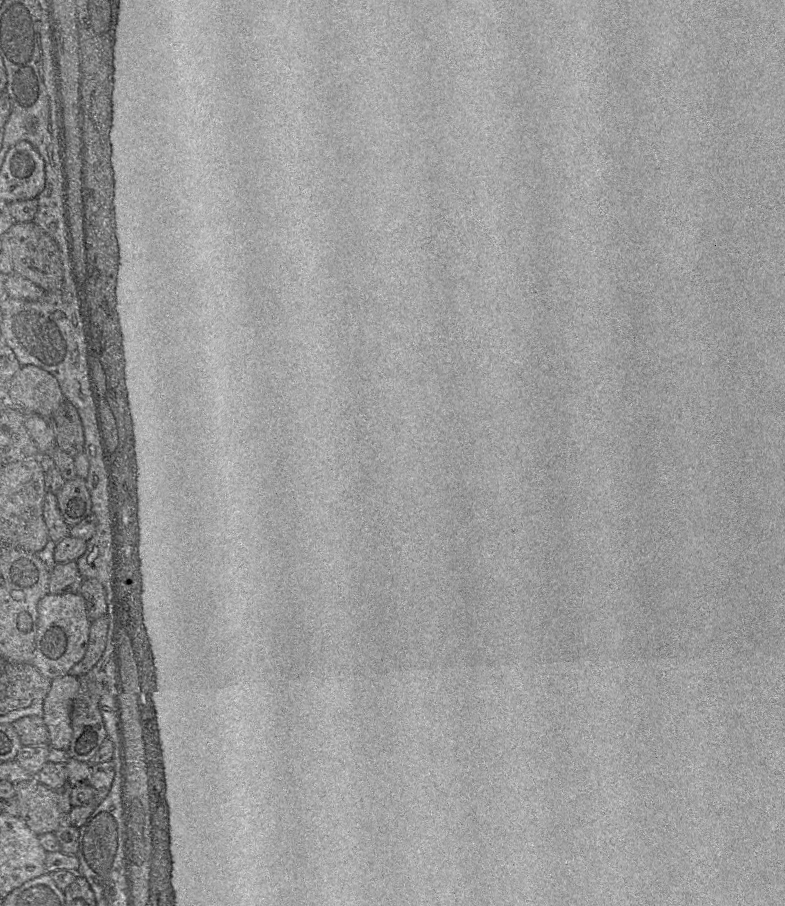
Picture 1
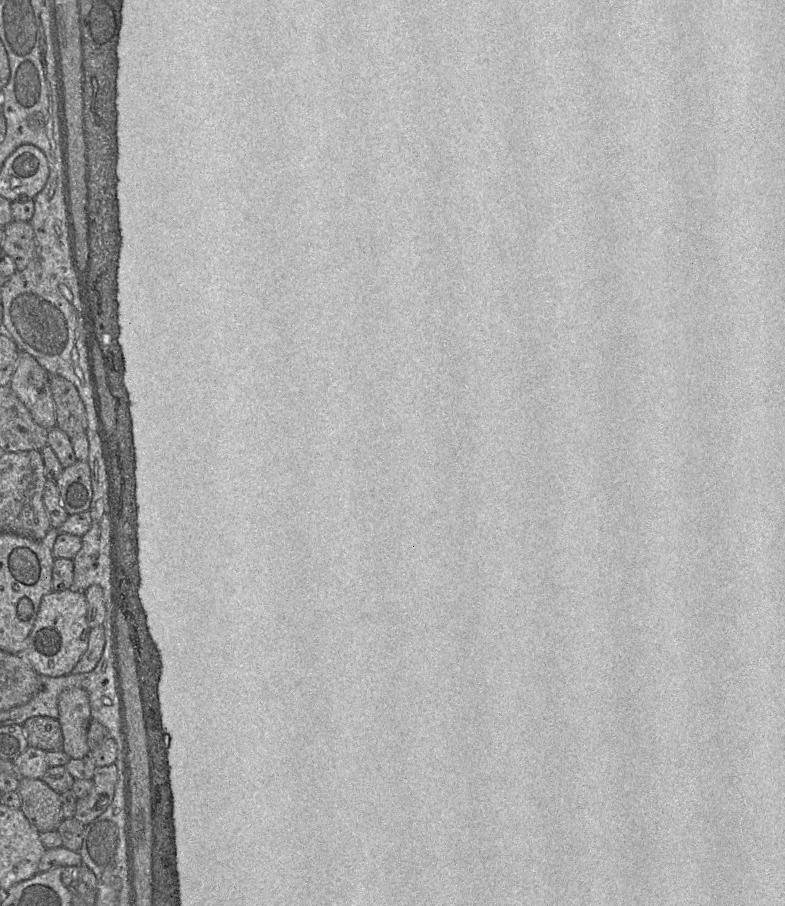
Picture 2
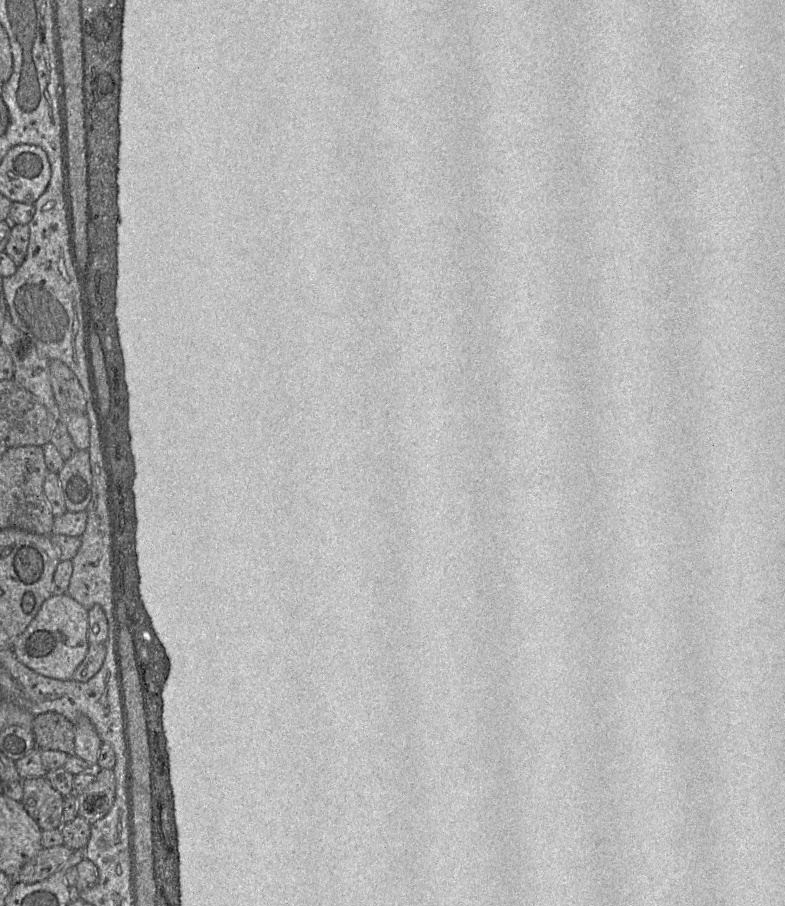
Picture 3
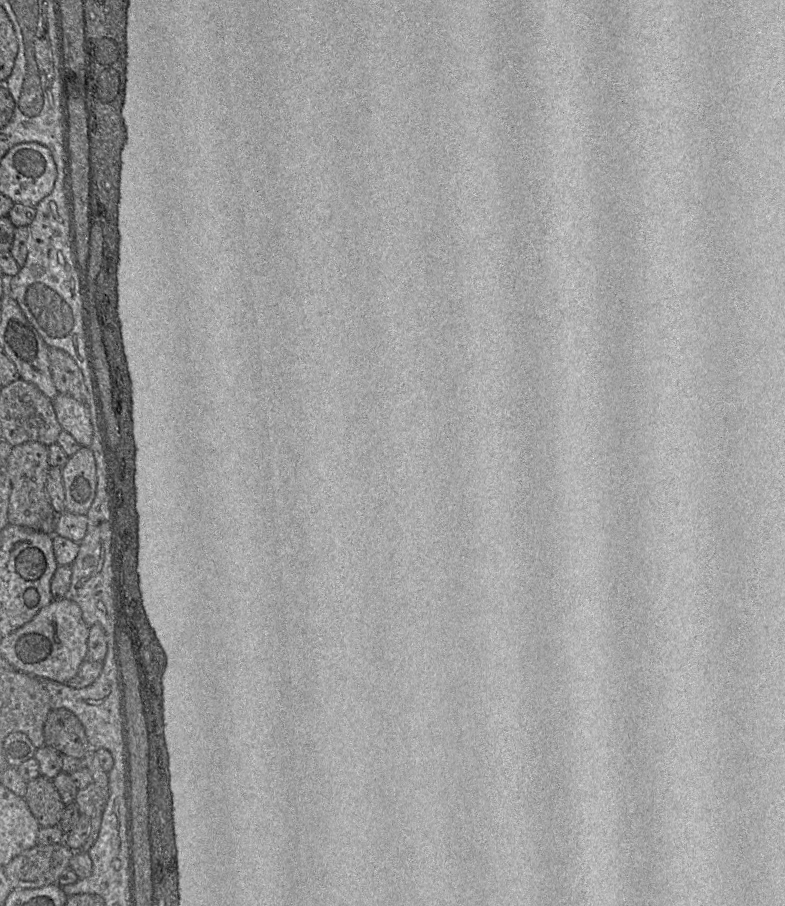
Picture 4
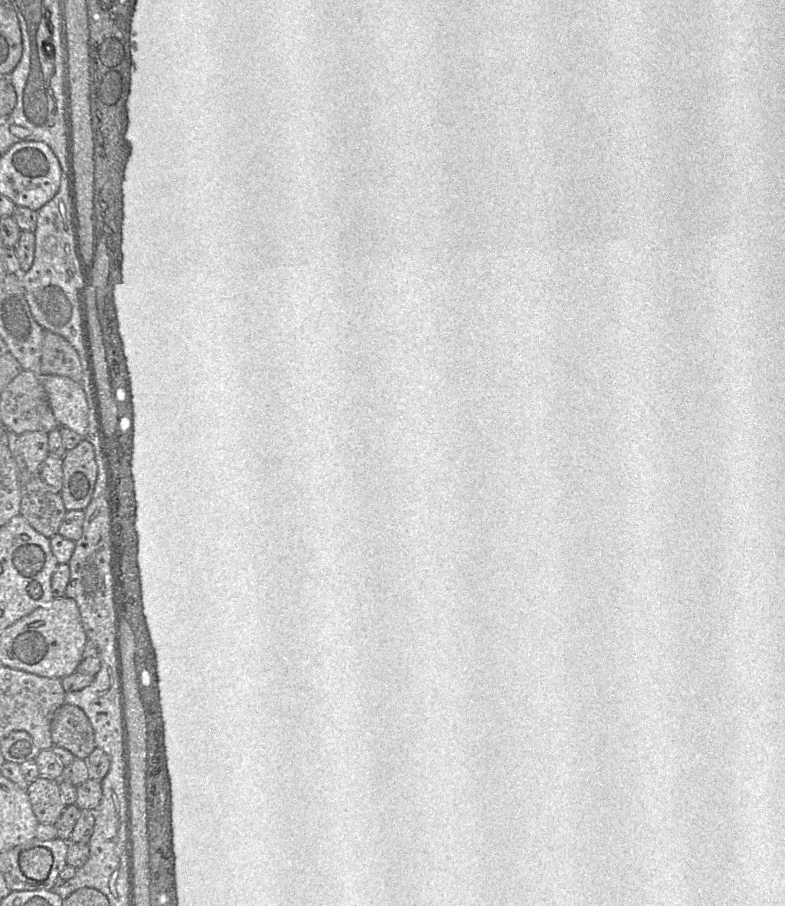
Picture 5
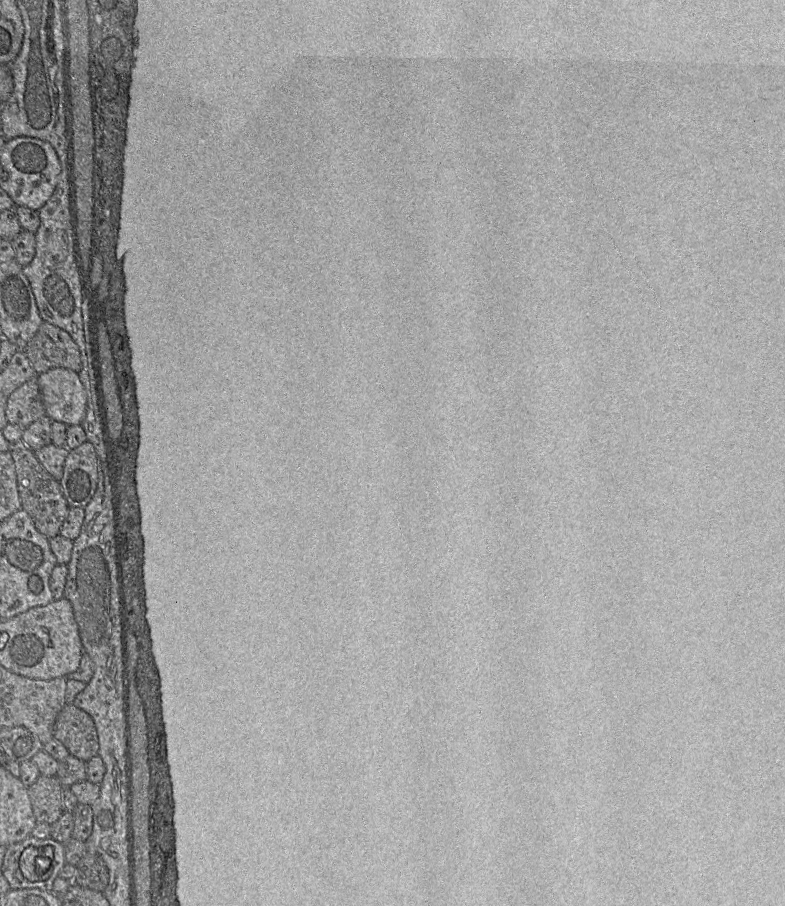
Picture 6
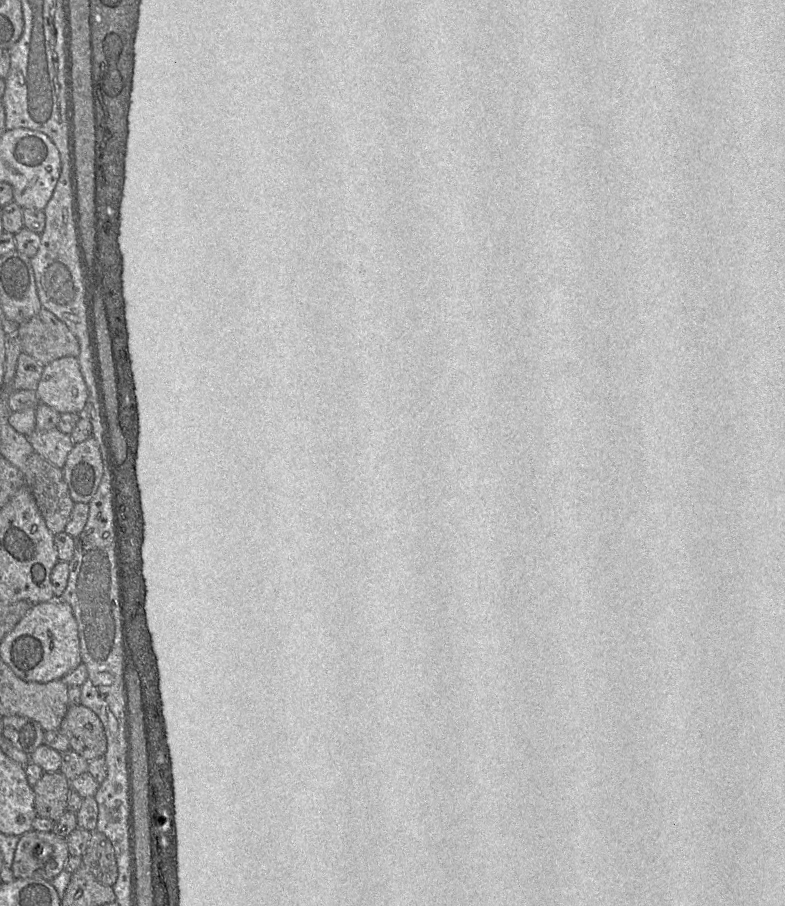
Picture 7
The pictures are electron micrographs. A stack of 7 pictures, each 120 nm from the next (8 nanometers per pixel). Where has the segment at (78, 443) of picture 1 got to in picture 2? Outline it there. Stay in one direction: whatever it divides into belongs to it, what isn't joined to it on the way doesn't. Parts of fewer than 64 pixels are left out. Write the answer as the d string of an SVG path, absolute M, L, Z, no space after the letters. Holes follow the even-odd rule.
M50 375L50 389L55 403L56 426L70 438L85 433L86 412L74 384L61 376Z

